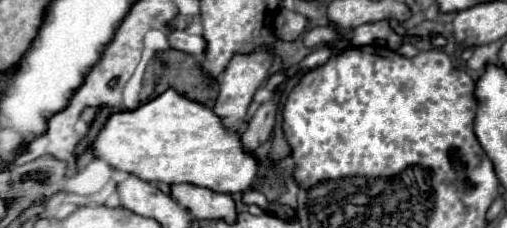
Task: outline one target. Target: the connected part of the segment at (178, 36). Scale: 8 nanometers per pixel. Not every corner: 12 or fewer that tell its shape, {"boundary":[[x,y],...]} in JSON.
{"boundary":[[174,29],[168,33],[172,49],[200,57],[206,43],[200,35]]}

